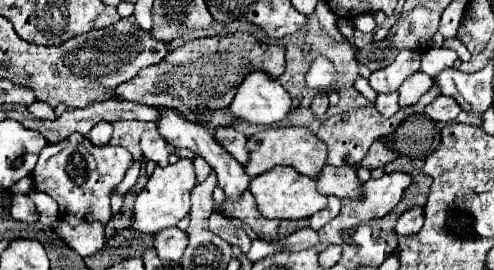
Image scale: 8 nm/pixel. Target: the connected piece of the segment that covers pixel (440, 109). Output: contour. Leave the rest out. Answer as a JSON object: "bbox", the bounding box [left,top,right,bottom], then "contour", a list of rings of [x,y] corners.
{"bbox":[425,94,461,122],"contour":[[[443,94],[425,106],[425,114],[435,122],[453,122],[459,112],[461,112],[461,106],[457,106],[453,98]]]}

